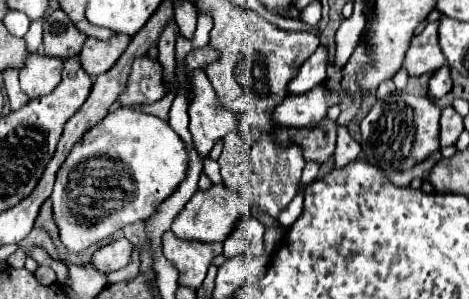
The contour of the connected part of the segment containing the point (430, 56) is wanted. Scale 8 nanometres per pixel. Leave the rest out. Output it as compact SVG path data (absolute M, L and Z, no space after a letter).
M428 22L428 26L422 30L422 34L414 36L410 42L410 48L404 58L404 68L412 76L420 76L426 72L434 72L446 64L444 52L440 52L436 28L440 26L438 22Z

